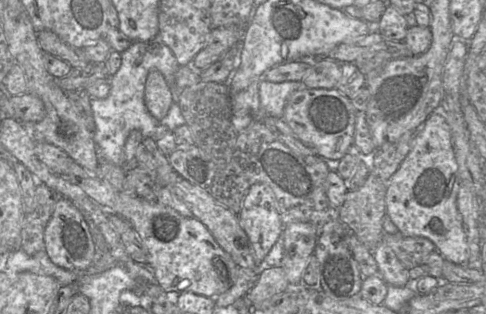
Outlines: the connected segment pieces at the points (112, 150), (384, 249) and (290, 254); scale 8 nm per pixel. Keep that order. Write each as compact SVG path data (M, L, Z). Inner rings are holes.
M159 34L148 42L133 41L131 46L121 53L121 66L117 73L109 78L108 96L104 99L92 97L90 99L95 121L93 140L97 148L99 164L101 158L115 165L124 166L123 150L133 130L139 130L144 138L154 138L159 124L166 125L170 131L186 124L177 102L172 103L167 116L160 122L149 113L144 102L145 83L149 72L152 70L161 72L174 93L175 74L179 67L171 49L162 42Z
M383 240L377 244L372 255L378 265L378 275L388 285L404 287L409 283L409 269L397 259L393 250Z
M292 222L283 227L284 254L281 265L290 285L302 284L302 275L316 245L315 226Z

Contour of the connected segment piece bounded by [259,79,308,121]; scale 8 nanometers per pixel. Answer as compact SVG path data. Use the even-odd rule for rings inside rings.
M261 80L259 83L259 99L262 121L265 117L282 118L290 95L298 90L308 88L303 81L270 82Z

